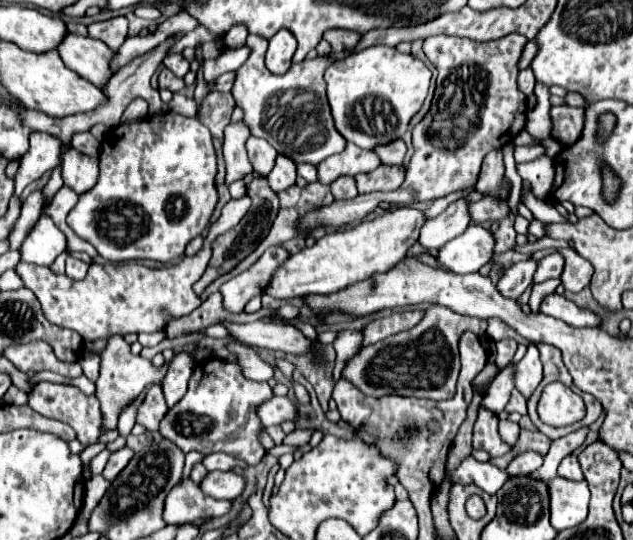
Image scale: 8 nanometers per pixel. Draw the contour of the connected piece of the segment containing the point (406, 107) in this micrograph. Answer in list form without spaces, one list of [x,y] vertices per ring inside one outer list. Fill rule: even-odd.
[[[373,45],[355,55],[335,61],[325,71],[325,83],[327,83],[327,99],[331,105],[331,113],[333,113],[337,131],[347,141],[351,141],[363,149],[373,149],[375,145],[383,145],[383,143],[403,137],[403,133],[407,131],[409,119],[419,111],[419,107],[423,105],[423,101],[427,97],[429,81],[431,81],[431,71],[427,69],[427,65],[421,59],[399,53],[397,49],[385,47],[385,45]],[[359,101],[363,101],[367,127],[363,127],[359,123],[353,125],[355,123],[353,109]],[[383,101],[387,101],[391,105],[393,115],[397,119],[395,125],[391,125],[391,121],[385,117]],[[375,121],[383,121],[383,129],[379,129],[379,125]]]

